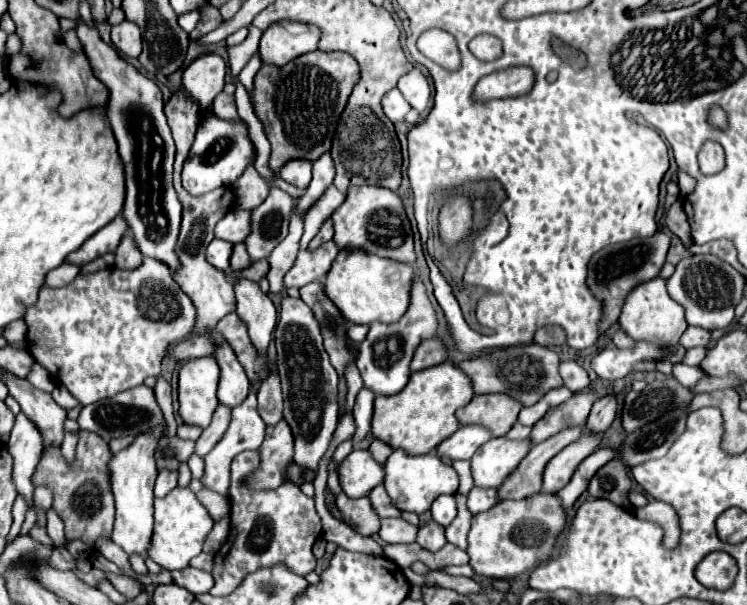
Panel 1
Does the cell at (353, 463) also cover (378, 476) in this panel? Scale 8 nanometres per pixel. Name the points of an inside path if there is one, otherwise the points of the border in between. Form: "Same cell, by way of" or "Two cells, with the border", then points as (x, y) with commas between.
Same cell, by way of (365, 470)

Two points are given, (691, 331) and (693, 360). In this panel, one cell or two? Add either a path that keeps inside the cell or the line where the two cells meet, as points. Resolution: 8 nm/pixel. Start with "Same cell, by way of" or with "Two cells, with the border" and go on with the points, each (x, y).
Two cells, with the border (686, 349), (695, 347), (704, 347), (705, 349), (707, 349)

